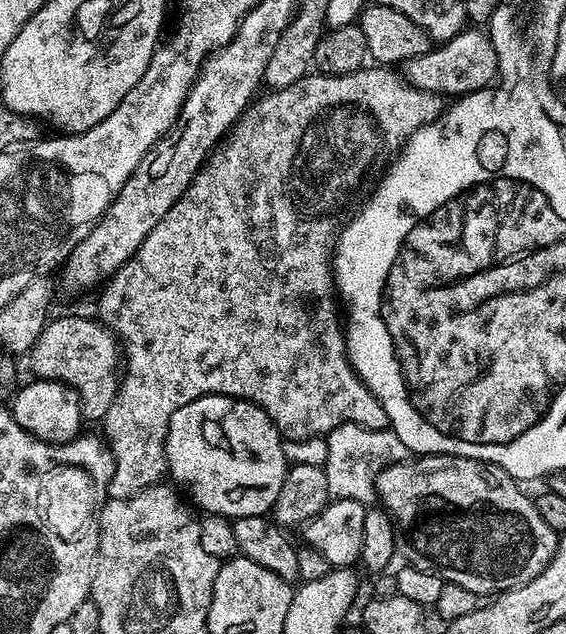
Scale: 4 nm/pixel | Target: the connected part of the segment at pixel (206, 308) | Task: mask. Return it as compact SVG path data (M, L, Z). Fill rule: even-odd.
M364 66L358 72L350 72L344 76L308 74L293 82L293 86L277 88L266 94L268 96L260 95L236 120L225 139L207 157L203 167L191 180L185 194L177 198L169 214L165 214L165 218L161 218L161 222L157 222L153 230L149 230L145 242L141 242L138 250L102 285L103 293L99 296L97 316L106 328L115 333L125 357L125 371L113 398L113 406L109 406L101 421L101 436L111 449L115 463L115 473L107 487L110 499L128 500L130 496L136 496L147 488L156 487L162 481L159 479L168 475L165 434L169 418L174 412L181 410L181 406L202 396L233 396L237 400L250 400L265 410L284 441L326 437L327 433L342 424L359 424L369 430L388 427L387 415L381 402L377 402L375 395L355 373L351 359L347 356L345 324L341 319L341 304L337 299L333 271L335 241L341 227L339 215L342 214L347 199L362 186L363 179L374 170L378 160L383 160L386 156L394 157L406 144L408 136L443 115L444 97L413 86L398 71L387 66Z

